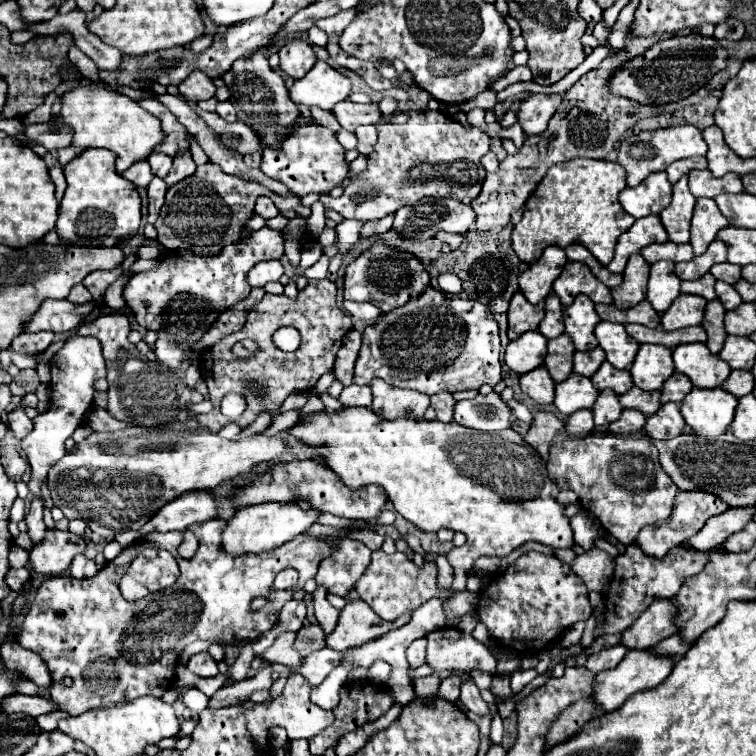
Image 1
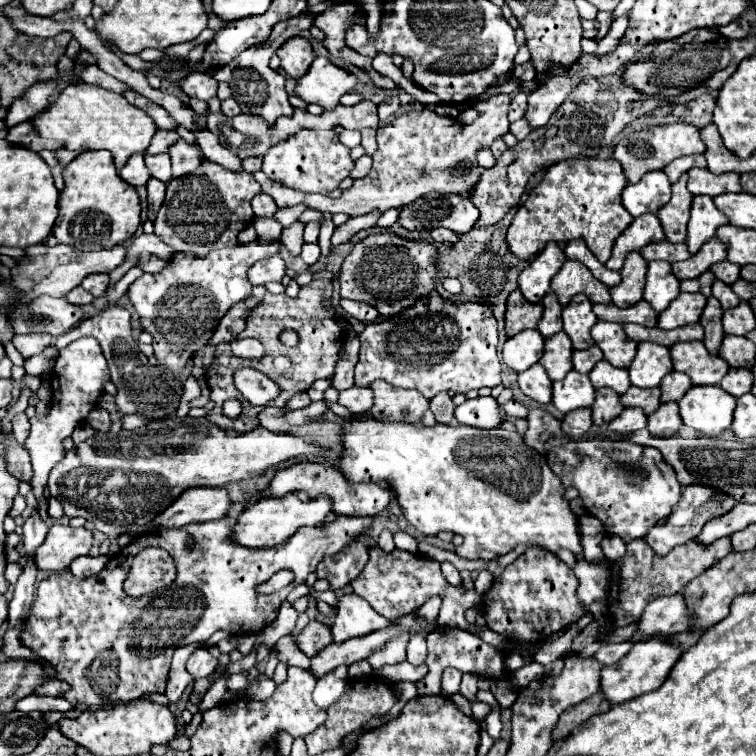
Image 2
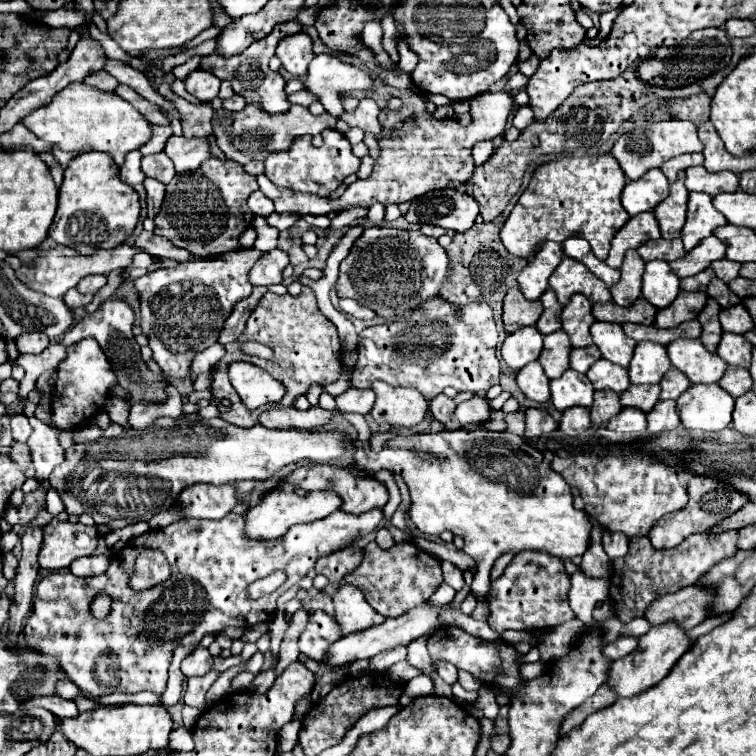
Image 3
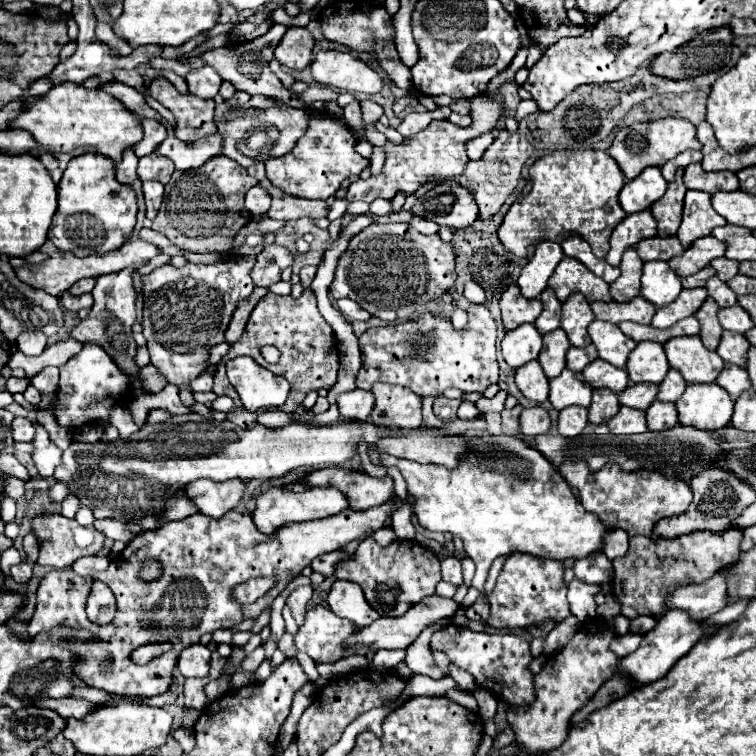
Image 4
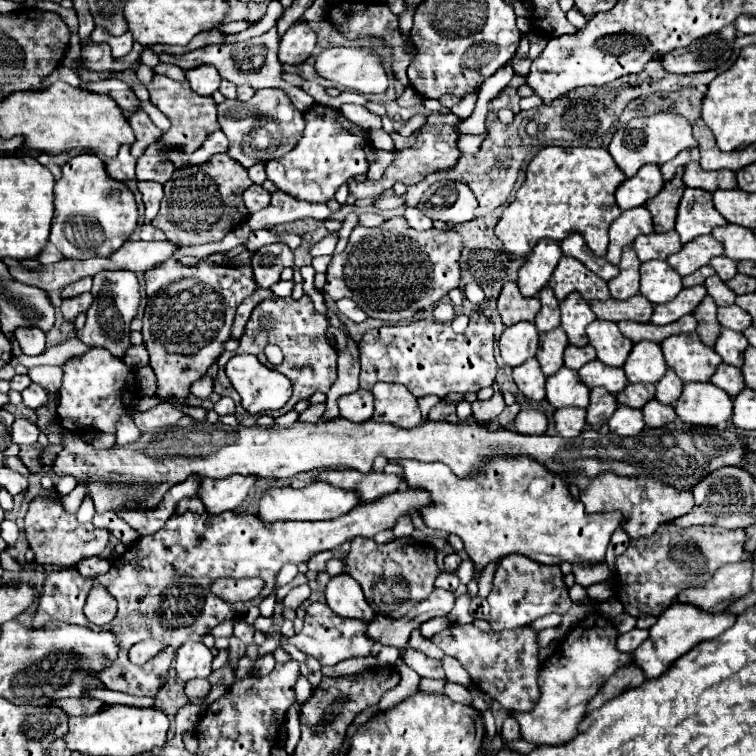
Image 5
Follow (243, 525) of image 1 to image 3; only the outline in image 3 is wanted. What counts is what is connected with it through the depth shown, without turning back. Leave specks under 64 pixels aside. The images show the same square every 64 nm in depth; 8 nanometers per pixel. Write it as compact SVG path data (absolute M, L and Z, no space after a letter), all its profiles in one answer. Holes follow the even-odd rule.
M270 490L264 494L264 498L248 510L246 520L248 520L248 536L260 538L260 540L272 540L280 538L292 524L304 524L312 520L320 520L336 510L340 510L340 496L336 492L308 492L306 496L298 496L290 490Z

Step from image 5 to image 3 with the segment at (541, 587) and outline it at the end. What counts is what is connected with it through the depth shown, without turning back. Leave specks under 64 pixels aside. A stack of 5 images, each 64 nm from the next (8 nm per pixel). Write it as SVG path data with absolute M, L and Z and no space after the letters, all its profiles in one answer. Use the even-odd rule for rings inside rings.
M518 552L514 560L506 566L504 574L492 584L486 600L490 604L490 616L488 624L498 634L504 630L534 630L534 628L554 628L558 624L568 622L572 616L572 610L568 606L568 584L570 576L564 570L564 562L556 560L554 556L544 556L544 552Z

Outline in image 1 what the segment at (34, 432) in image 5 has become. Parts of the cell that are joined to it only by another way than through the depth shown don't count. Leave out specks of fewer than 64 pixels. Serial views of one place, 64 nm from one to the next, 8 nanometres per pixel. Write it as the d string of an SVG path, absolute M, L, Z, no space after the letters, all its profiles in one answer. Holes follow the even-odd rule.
M14 410L8 414L8 424L10 424L10 430L14 432L16 438L24 438L30 430L32 430L32 420L26 416L24 410Z

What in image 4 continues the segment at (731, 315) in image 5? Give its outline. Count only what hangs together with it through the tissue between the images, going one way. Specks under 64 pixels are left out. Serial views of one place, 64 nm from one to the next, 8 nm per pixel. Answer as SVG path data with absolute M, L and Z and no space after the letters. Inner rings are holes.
M738 304L730 306L730 308L720 308L718 320L724 330L732 330L732 332L740 332L740 334L744 334L748 328L754 326L748 312Z

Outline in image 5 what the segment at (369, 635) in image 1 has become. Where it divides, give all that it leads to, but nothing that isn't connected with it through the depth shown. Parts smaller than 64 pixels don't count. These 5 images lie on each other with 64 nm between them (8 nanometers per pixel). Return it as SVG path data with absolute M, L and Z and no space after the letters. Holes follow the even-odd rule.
M340 572L340 576L330 578L326 584L326 600L328 606L344 618L360 618L360 620L372 620L374 612L364 600L360 584L348 574Z

